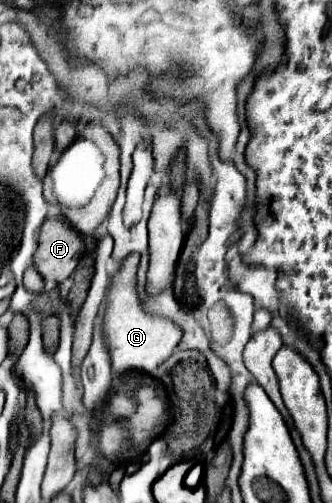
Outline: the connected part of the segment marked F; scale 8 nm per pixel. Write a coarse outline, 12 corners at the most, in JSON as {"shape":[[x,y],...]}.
{"shape":[[63,220],[39,230],[33,266],[45,282],[69,278],[85,252]]}

